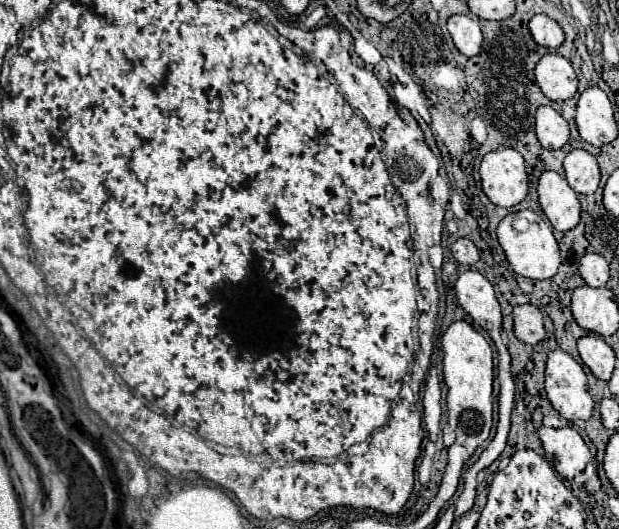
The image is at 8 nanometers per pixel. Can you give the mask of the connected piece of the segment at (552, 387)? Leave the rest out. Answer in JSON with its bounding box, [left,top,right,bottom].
[545,351,593,421]

